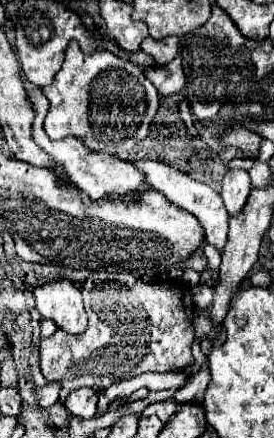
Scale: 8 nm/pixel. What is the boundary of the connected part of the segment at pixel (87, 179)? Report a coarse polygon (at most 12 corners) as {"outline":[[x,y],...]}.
{"outline":[[30,92],[34,140],[92,200],[140,200],[144,172],[80,140],[42,132],[46,96]]}

